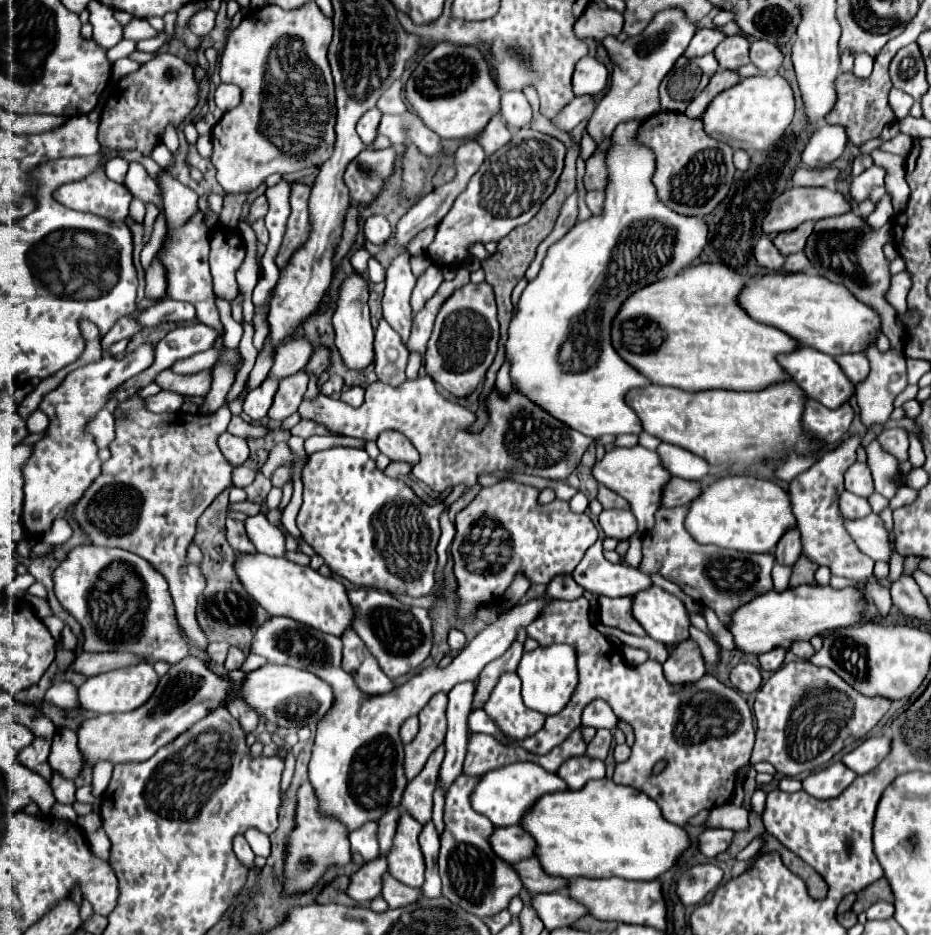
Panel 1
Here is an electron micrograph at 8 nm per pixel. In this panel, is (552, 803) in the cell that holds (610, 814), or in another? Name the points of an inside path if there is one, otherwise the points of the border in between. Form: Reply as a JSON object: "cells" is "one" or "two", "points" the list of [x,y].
{"cells":"one","points":[[557,801]]}

